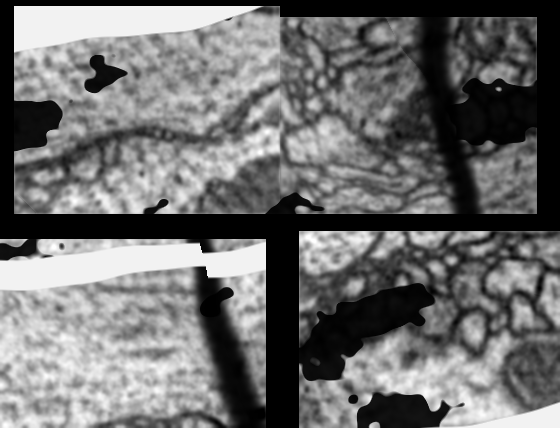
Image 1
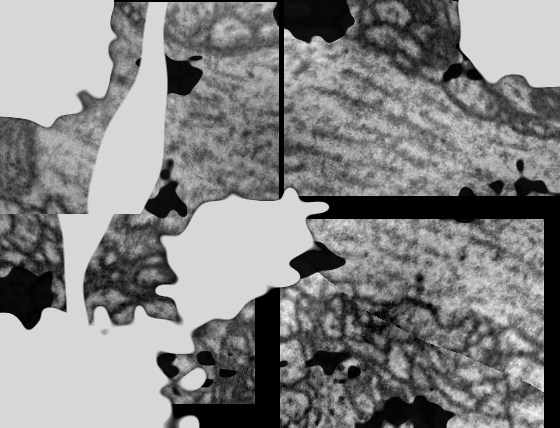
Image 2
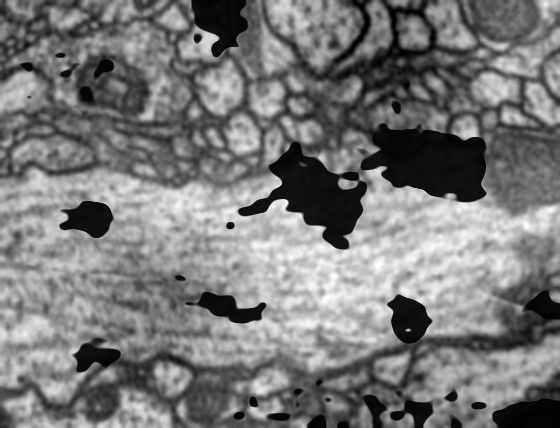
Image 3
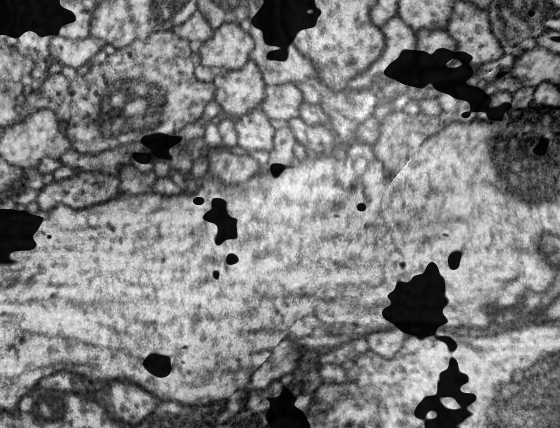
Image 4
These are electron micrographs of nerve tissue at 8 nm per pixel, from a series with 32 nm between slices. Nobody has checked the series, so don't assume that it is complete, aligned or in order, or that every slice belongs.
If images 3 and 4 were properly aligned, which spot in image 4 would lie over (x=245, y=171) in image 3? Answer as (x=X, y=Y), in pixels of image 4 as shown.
(x=255, y=168)

